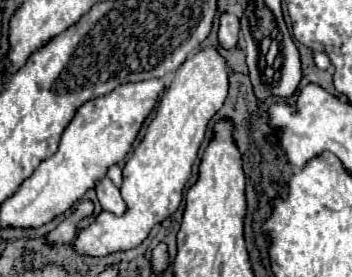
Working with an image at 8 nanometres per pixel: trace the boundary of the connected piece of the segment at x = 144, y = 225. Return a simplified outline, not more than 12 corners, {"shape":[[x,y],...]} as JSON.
{"shape":[[216,48],[192,52],[122,170],[126,214],[76,252],[136,248],[178,210],[228,96]]}

